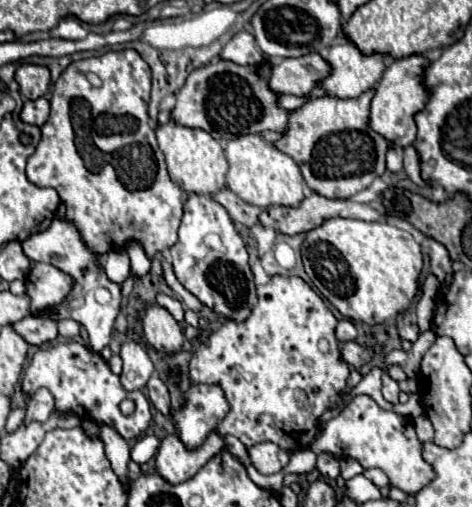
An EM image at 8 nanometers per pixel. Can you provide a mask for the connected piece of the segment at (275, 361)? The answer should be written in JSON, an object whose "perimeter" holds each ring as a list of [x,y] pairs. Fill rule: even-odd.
{"perimeter":[[[273,275],[267,285],[259,285],[257,305],[251,315],[243,323],[235,323],[233,319],[225,321],[215,333],[201,341],[189,361],[191,383],[219,383],[231,407],[223,417],[223,423],[219,423],[217,433],[233,435],[245,447],[271,441],[291,451],[307,449],[319,433],[319,417],[341,399],[339,391],[345,387],[349,377],[349,365],[341,357],[335,337],[337,323],[339,321],[325,301],[301,277]],[[321,341],[327,341],[327,351],[321,347]]]}

